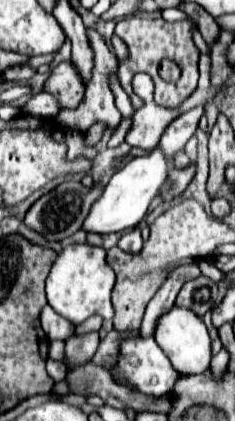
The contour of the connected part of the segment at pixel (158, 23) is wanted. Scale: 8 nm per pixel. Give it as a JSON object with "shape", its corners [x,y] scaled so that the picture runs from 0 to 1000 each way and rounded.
{"shape":[[[540,38],[523,48],[498,52],[489,62],[489,81],[540,105],[549,133],[540,143],[506,147],[498,162],[498,185],[523,204],[523,214],[549,223],[566,257],[591,261],[609,252],[609,238],[591,228],[574,228],[566,209],[557,209],[557,185],[583,171],[626,171],[651,195],[660,195],[660,176],[668,176],[668,157],[694,138],[719,138],[736,147],[762,152],[770,162],[770,185],[753,190],[753,200],[702,200],[702,195],[660,195],[660,242],[711,257],[753,257],[838,204],[847,176],[838,176],[838,109],[821,100],[821,71],[830,57],[813,48],[787,52],[702,52],[694,43],[591,43],[591,38]]]}

